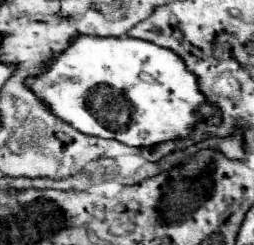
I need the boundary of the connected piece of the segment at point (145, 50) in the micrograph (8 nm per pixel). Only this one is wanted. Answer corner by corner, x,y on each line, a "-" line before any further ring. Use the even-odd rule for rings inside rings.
78,37
48,71
30,77
26,83
54,115
68,121
74,129
102,139
116,139
128,147
146,147
152,151
164,141
186,139
198,123
222,123
220,109
200,91
196,75
186,69
174,51
134,37

